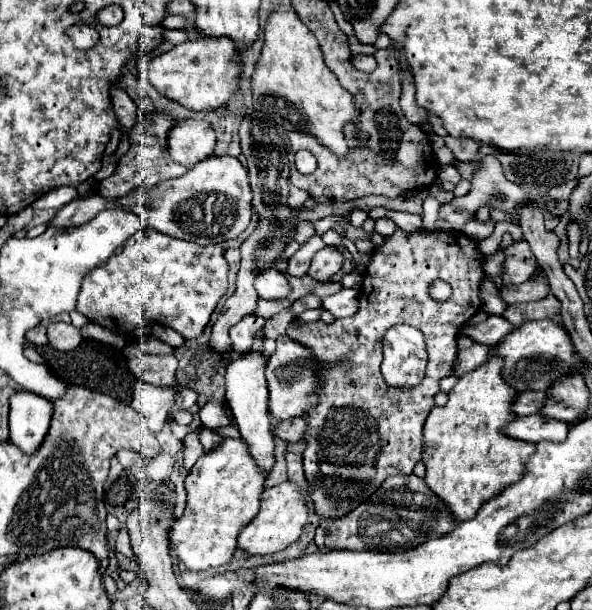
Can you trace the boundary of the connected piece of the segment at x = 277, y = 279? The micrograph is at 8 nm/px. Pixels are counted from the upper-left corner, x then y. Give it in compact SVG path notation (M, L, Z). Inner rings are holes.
M274 266L258 268L254 288L260 298L268 298L268 300L278 300L290 292L286 278Z

